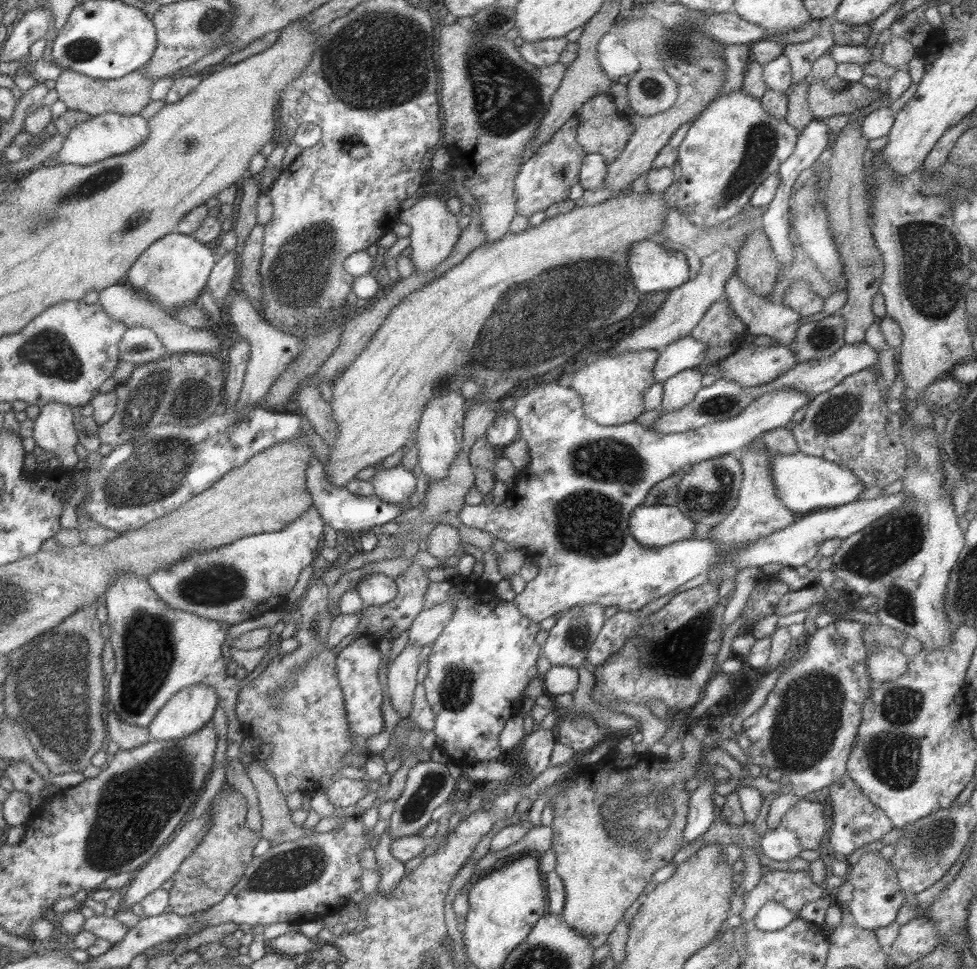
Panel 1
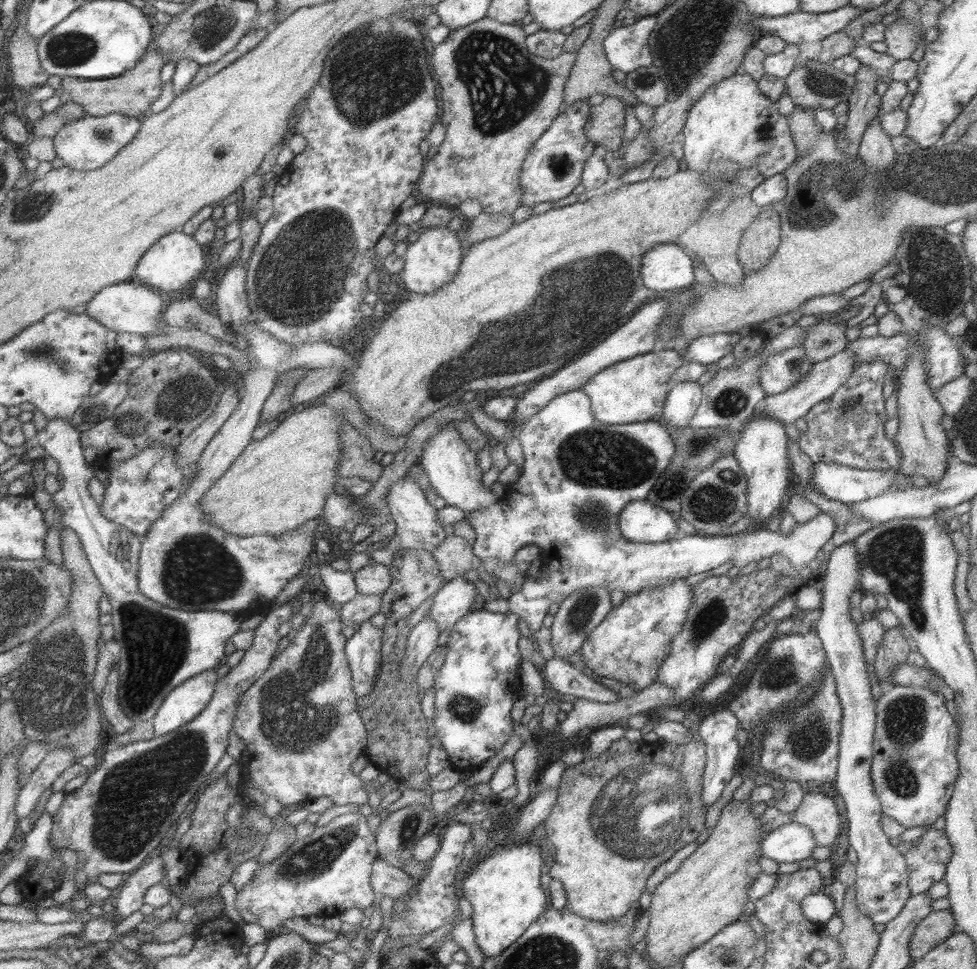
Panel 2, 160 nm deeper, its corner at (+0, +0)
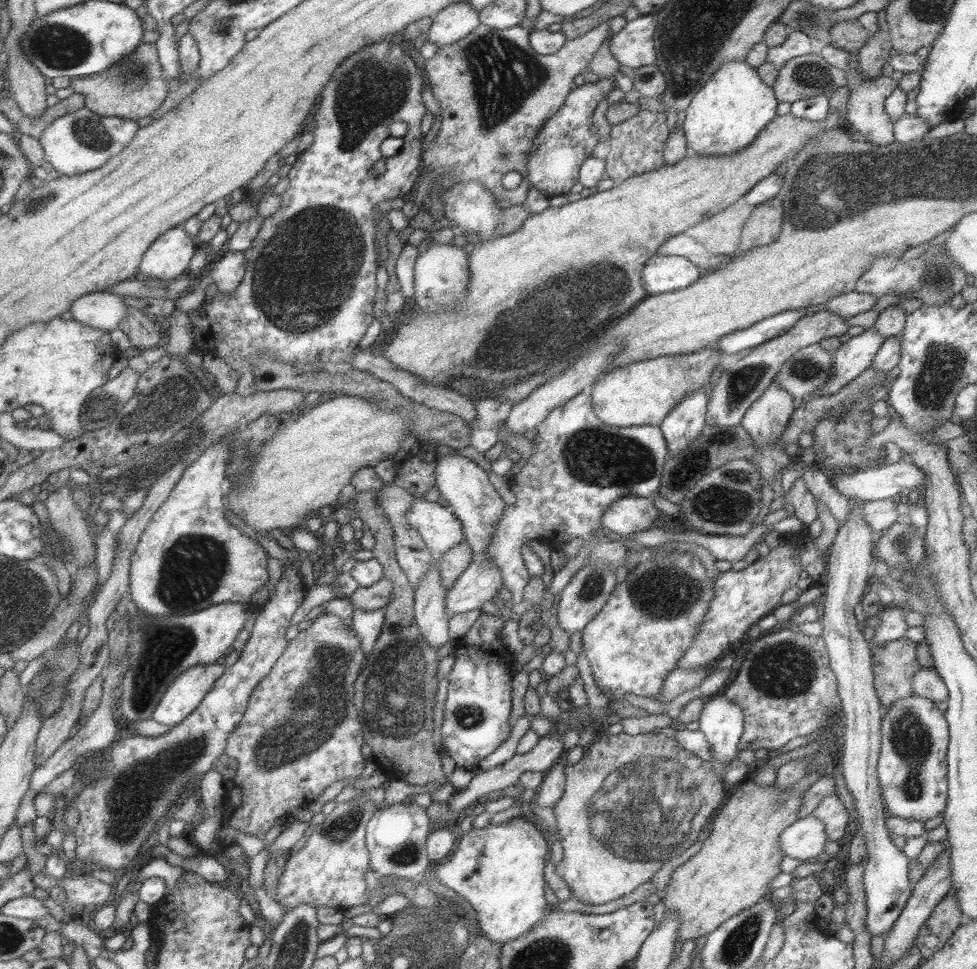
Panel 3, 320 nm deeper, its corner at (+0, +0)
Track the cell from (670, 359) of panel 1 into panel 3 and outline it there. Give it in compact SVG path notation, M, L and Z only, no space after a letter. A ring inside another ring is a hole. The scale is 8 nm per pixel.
M805 308L773 314L773 316L761 319L743 330L733 331L722 336L713 345L720 350L722 355L735 354L743 349L752 349L783 334L805 315Z

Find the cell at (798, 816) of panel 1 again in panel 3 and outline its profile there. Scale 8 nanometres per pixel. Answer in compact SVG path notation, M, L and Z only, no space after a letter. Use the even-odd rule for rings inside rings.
M837 795L823 797L811 815L824 824L828 840L835 841L843 836L847 820L849 820L847 810Z

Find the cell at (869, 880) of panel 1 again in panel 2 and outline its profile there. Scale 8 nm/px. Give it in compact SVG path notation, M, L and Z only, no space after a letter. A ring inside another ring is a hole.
M853 541L834 546L828 555L825 571L818 576L818 585L821 587L821 615L814 623L814 631L819 637L824 650L826 664L830 668L835 681L836 693L842 708L840 733L838 740L838 765L836 775L831 785L835 787L839 796L843 798L846 816L848 820L847 838L848 844L857 854L857 865L855 866L855 902L860 910L861 916L867 916L873 924L890 922L910 898L910 891L906 880L906 864L903 854L898 853L893 844L889 843L888 836L881 830L882 810L880 802L876 797L873 783L871 782L870 766L872 763L873 735L875 730L875 705L876 701L871 694L871 683L868 680L868 672L863 662L862 640L855 622L849 617L849 596L853 590L859 589L859 565L856 561L856 546Z

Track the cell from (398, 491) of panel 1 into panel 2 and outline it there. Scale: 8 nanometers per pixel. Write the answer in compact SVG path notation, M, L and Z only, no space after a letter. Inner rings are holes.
M401 478L395 481L388 488L385 497L387 510L391 514L391 520L395 523L395 530L390 536L390 540L379 550L370 551L369 556L375 563L380 563L389 567L393 554L399 549L415 549L432 551L440 542L445 540L449 529L441 526L437 520L437 510L427 502L427 498L417 485L410 478Z

